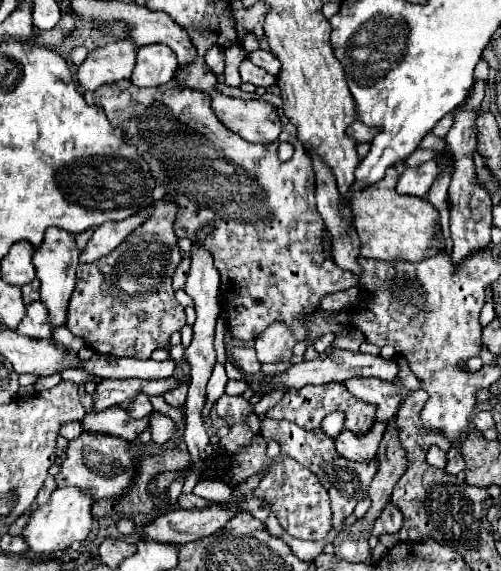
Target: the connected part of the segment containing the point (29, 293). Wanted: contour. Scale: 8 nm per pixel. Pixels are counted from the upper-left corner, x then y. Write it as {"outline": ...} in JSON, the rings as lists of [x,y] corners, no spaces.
{"outline":[[[38,280],[22,286],[22,294],[24,294],[24,304],[26,304],[26,306],[32,304],[34,300],[40,300],[40,290],[38,290],[38,288],[40,288],[40,286],[38,286]]]}

